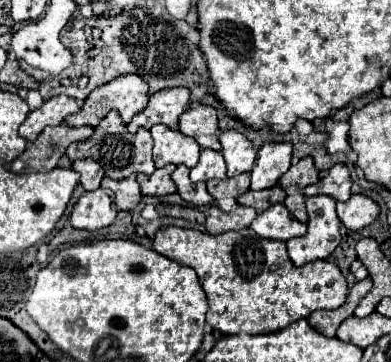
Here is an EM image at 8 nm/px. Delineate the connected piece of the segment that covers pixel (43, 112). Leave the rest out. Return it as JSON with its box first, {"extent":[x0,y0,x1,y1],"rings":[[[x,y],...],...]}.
{"extent":[20,96,80,142],"rings":[[[54,96],[46,100],[40,108],[28,114],[24,124],[20,126],[20,136],[26,138],[28,142],[34,142],[36,136],[46,128],[46,126],[58,126],[64,122],[68,114],[76,114],[80,110],[78,102],[70,96]]]}

